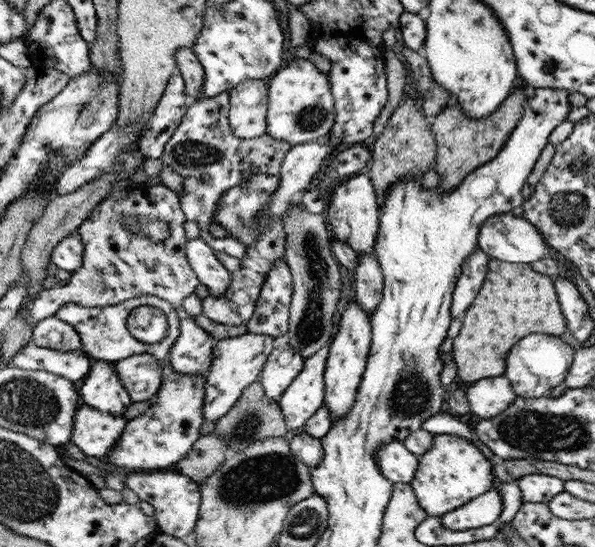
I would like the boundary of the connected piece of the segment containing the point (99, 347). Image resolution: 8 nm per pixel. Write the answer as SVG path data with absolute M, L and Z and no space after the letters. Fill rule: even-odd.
M139 296L135 299L127 300L125 303L112 305L109 307L93 307L87 308L79 304L65 304L54 314L59 321L68 322L72 327L78 329L79 336L82 339L81 350L83 350L93 360L109 360L111 362L118 362L126 359L129 356L138 354L150 354L157 357L162 363L163 379L166 375L171 373L172 366L170 363L171 347L174 346L175 341L181 334L181 317L173 305L168 304L165 300L155 296ZM139 306L151 306L160 308L166 315L168 320L167 336L156 342L155 344L147 344L141 342L129 332L127 328L127 317L132 310Z

